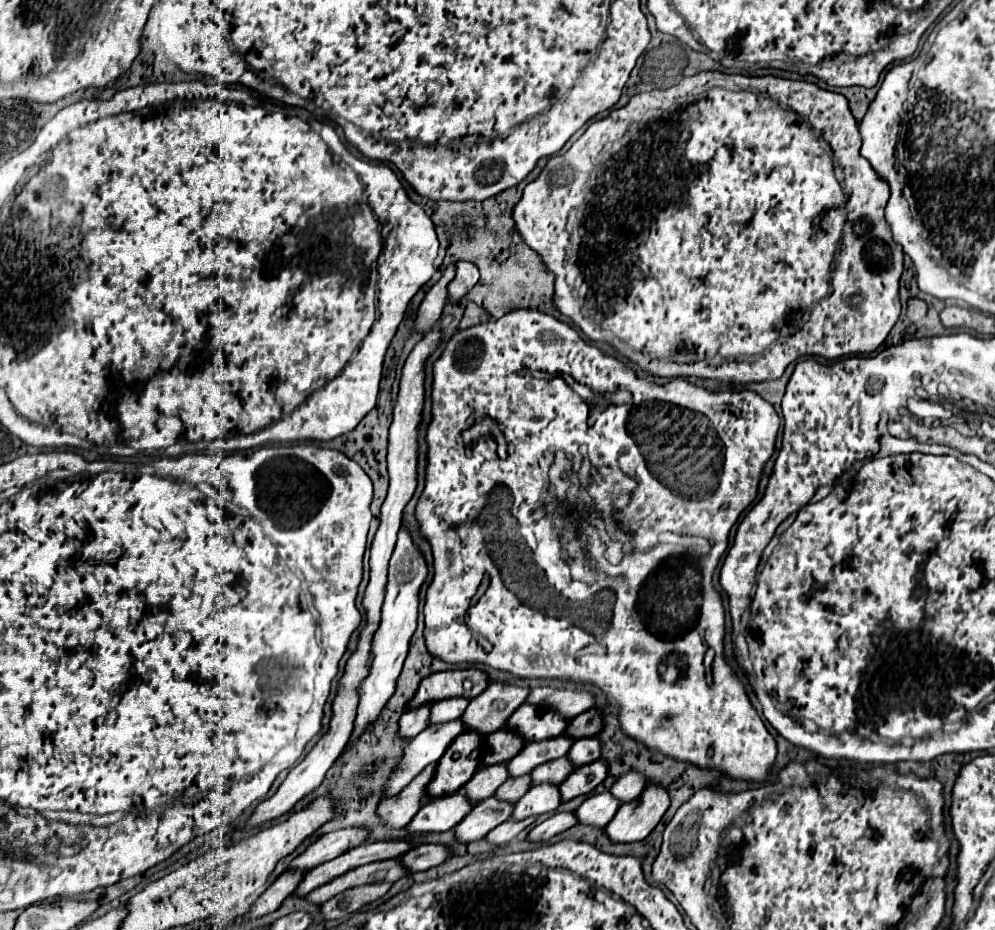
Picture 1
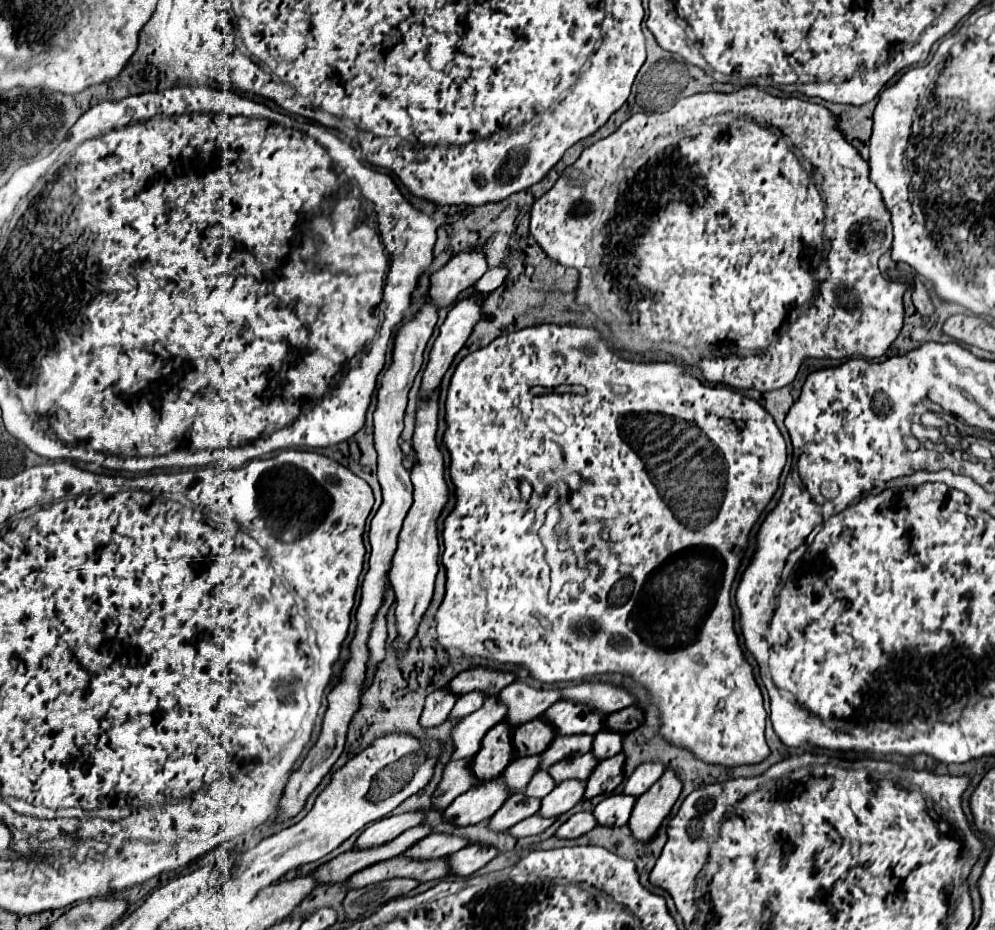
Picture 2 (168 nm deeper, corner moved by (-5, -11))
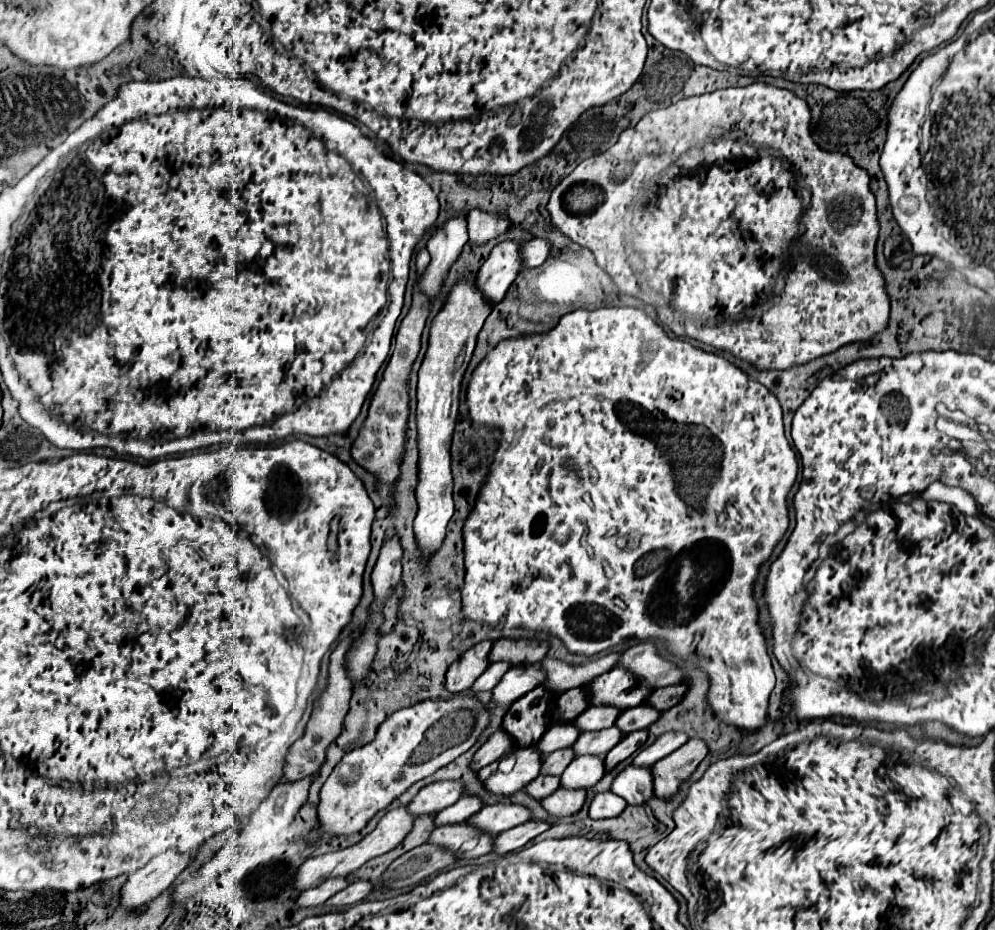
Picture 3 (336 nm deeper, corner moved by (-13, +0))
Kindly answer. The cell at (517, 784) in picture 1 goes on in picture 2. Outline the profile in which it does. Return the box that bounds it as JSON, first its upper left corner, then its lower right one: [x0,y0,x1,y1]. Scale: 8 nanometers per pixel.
[525,770,555,798]

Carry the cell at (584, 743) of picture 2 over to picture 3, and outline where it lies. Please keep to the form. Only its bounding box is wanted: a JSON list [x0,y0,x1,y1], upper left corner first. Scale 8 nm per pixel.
[575,707,621,731]

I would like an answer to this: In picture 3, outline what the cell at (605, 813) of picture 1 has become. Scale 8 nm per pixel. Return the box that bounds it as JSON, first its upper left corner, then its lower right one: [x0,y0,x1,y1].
[611,765,653,805]

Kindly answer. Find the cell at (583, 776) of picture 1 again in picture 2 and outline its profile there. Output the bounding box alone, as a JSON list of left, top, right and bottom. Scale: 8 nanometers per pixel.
[585,752,625,798]

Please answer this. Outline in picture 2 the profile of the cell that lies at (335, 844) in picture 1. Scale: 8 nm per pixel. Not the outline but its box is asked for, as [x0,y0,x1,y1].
[355,810,423,850]

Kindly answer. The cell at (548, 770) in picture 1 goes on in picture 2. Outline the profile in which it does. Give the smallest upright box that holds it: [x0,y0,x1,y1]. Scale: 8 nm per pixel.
[549,752,597,784]

